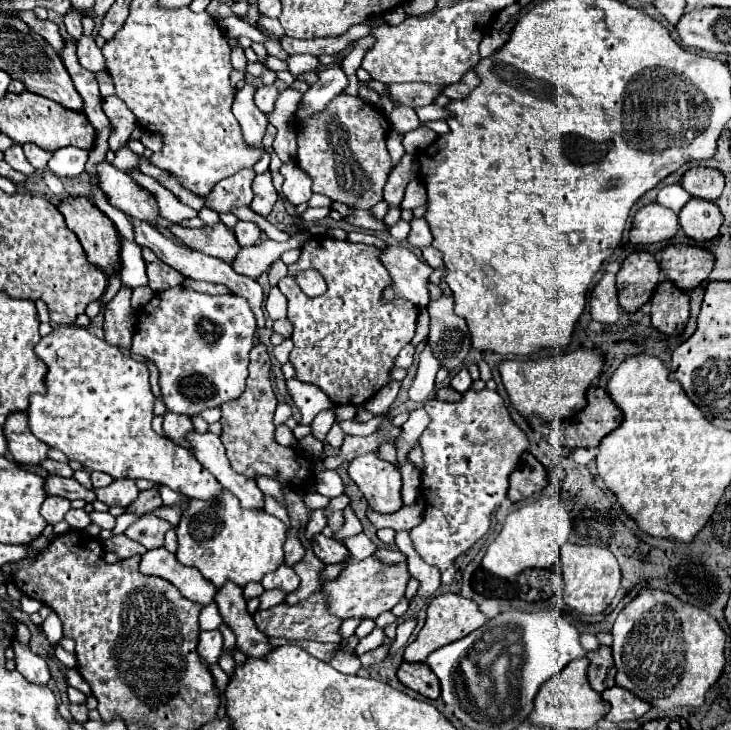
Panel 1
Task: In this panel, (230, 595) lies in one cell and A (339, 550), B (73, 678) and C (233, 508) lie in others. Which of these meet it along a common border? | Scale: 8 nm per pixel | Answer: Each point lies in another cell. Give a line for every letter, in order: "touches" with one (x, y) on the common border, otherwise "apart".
A: apart
B: apart
C: touches (232, 583)

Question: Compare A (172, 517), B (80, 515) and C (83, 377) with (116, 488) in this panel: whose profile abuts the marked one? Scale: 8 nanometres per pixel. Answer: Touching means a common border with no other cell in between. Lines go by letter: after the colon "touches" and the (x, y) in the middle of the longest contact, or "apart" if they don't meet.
A: apart
B: apart
C: touches (126, 478)

